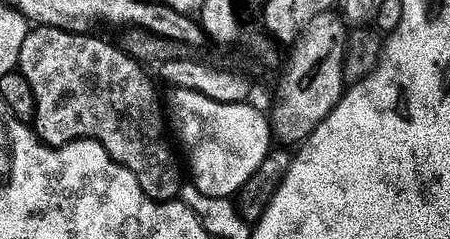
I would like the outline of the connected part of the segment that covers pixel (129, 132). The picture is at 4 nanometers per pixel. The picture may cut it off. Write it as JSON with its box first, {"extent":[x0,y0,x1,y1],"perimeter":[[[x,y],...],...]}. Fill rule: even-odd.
{"extent":[18,27,180,202],"perimeter":[[[36,27],[29,32],[26,43],[18,50],[20,72],[32,88],[36,101],[35,136],[49,147],[63,147],[73,141],[97,141],[112,156],[116,164],[131,173],[142,175],[144,194],[154,201],[163,202],[169,185],[180,181],[180,169],[176,157],[164,141],[166,113],[160,110],[160,97],[148,82],[145,70],[131,59],[121,48],[114,45],[107,49],[100,44],[100,37],[87,33],[67,33],[61,29]]]}

